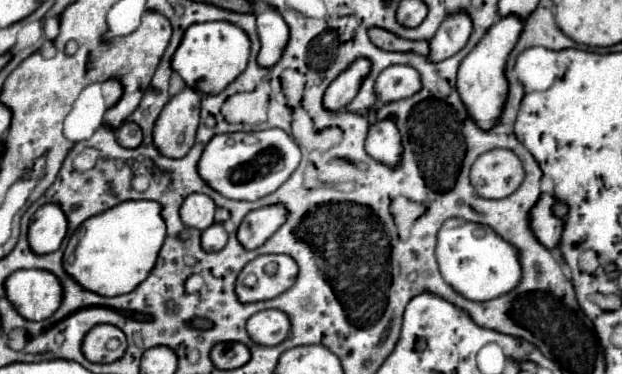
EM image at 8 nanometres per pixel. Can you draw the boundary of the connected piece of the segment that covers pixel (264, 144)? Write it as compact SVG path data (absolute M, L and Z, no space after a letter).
M282 129L214 135L198 161L198 175L206 185L228 199L258 201L274 193L298 167L300 147Z

